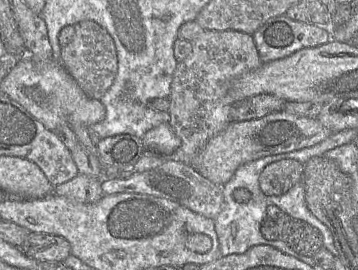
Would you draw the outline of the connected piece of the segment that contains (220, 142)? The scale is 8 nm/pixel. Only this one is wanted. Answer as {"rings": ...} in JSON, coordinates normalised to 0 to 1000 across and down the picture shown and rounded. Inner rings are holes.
{"rings":[[[799,411],[763,415],[721,441],[645,452],[626,485],[581,522],[531,611],[592,678],[623,689],[648,659],[662,622],[684,604],[740,578],[877,541],[925,496],[927,489],[885,437],[835,430]]]}

